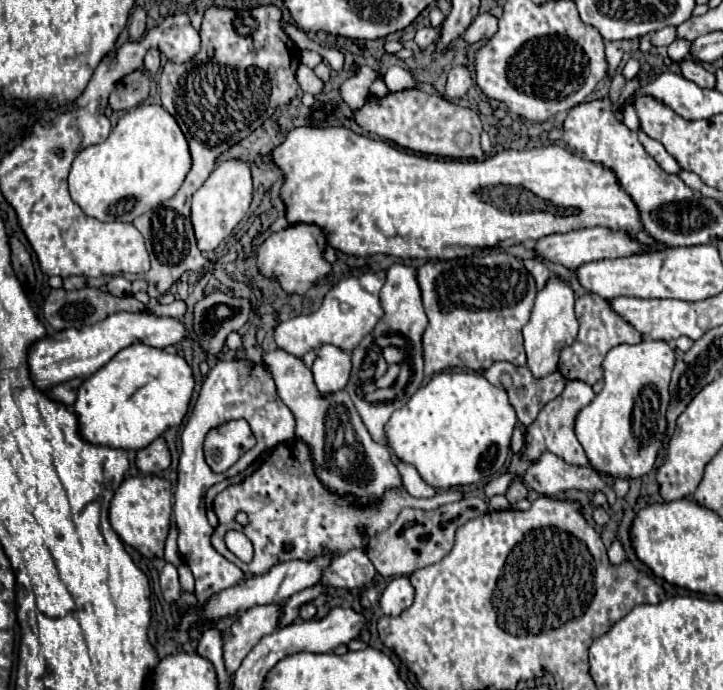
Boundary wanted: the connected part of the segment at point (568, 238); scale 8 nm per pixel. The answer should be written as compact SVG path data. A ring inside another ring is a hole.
M582 228L582 230L572 230L566 234L550 234L544 236L540 240L536 240L534 250L538 252L540 258L550 260L554 264L562 264L566 268L578 268L586 262L594 262L594 260L602 260L602 258L616 258L616 256L628 256L628 254L636 254L642 252L646 248L640 246L638 240L630 238L626 232L616 232L616 230L608 230L608 228Z

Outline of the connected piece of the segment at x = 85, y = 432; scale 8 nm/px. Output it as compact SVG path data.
M132 344L120 350L98 372L84 378L72 410L78 418L78 432L86 442L120 450L140 450L162 436L168 426L182 422L192 390L194 376L184 358L146 344Z

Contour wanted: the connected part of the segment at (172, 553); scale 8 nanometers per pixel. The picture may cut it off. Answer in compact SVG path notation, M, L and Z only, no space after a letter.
M170 522L170 532L168 532L168 538L166 538L164 558L166 558L170 564L174 564L174 566L178 566L178 564L182 562L182 558L180 558L180 554L178 554L178 546L176 546L176 536L178 536L176 524Z

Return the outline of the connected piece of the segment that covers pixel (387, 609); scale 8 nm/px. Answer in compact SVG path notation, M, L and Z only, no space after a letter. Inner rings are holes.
M398 576L390 580L390 584L384 588L380 596L380 610L386 616L398 616L412 604L412 584L406 576Z

